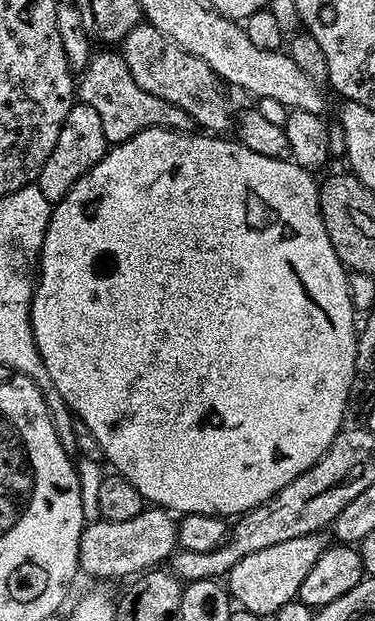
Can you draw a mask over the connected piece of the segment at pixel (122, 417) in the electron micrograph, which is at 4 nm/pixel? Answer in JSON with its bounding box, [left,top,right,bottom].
[31,128,358,516]

